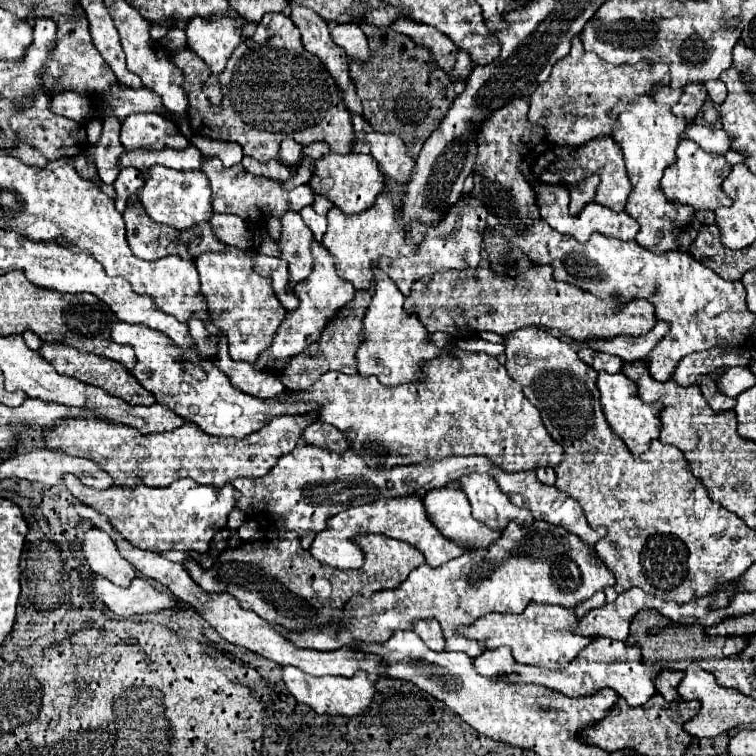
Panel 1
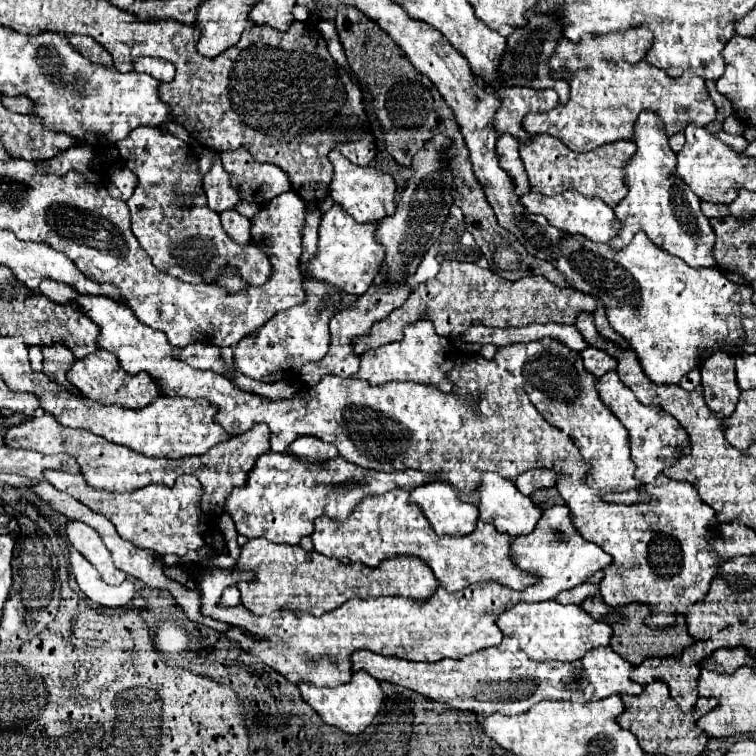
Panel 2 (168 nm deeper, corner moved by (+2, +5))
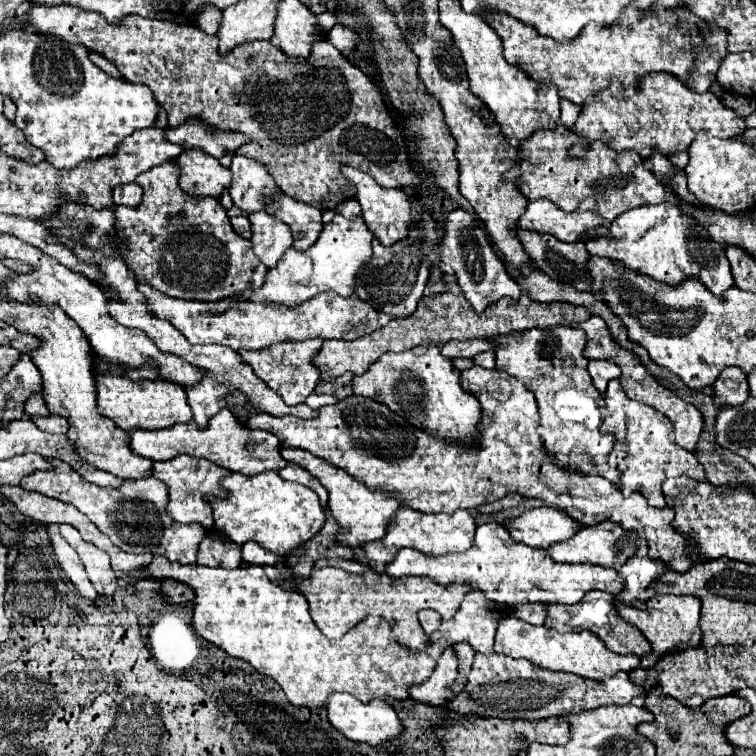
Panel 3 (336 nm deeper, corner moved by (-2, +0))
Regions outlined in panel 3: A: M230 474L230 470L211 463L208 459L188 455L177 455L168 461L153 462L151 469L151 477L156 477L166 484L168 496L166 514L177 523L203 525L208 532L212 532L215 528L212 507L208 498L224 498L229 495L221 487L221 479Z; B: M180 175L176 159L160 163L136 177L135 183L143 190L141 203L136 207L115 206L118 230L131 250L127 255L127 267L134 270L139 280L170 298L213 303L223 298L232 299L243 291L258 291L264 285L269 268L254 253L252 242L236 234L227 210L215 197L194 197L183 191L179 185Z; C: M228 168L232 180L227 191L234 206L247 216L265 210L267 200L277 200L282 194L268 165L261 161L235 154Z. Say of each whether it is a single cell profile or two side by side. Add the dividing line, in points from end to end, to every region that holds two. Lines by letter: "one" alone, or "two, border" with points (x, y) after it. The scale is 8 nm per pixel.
A: one
B: one
C: one

